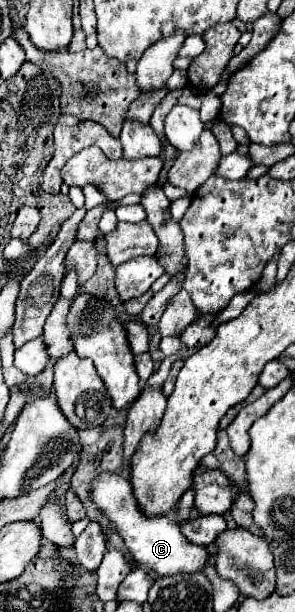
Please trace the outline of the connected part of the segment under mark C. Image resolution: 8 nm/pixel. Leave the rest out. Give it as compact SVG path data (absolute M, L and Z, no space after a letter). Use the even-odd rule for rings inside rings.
M101 473L93 481L93 501L97 507L103 509L103 513L111 519L117 533L123 537L129 553L139 565L149 567L159 577L165 575L183 575L183 573L199 573L205 569L205 565L211 561L211 555L205 547L193 545L183 533L177 521L171 521L167 515L147 517L133 495L133 487L127 479L123 479L117 473Z

